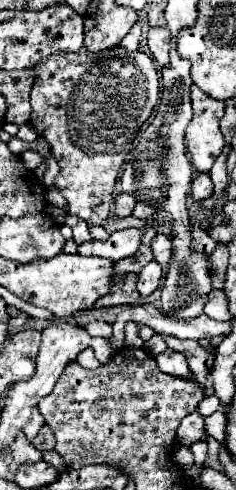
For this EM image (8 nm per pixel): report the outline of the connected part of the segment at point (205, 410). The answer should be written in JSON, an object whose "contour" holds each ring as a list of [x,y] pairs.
{"contour":[[[210,395],[210,397],[204,397],[200,403],[198,403],[198,413],[202,415],[202,417],[208,417],[208,415],[212,415],[216,409],[220,407],[220,401],[214,397],[214,395]]]}

